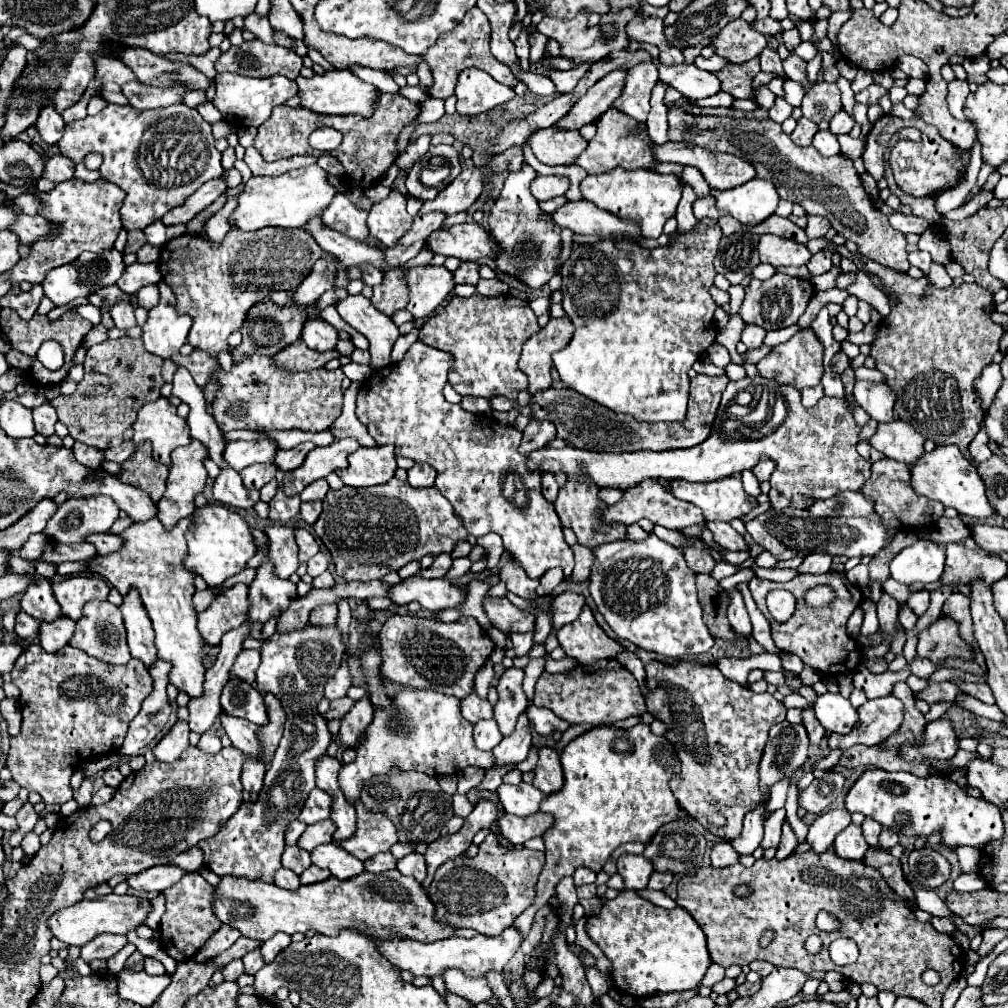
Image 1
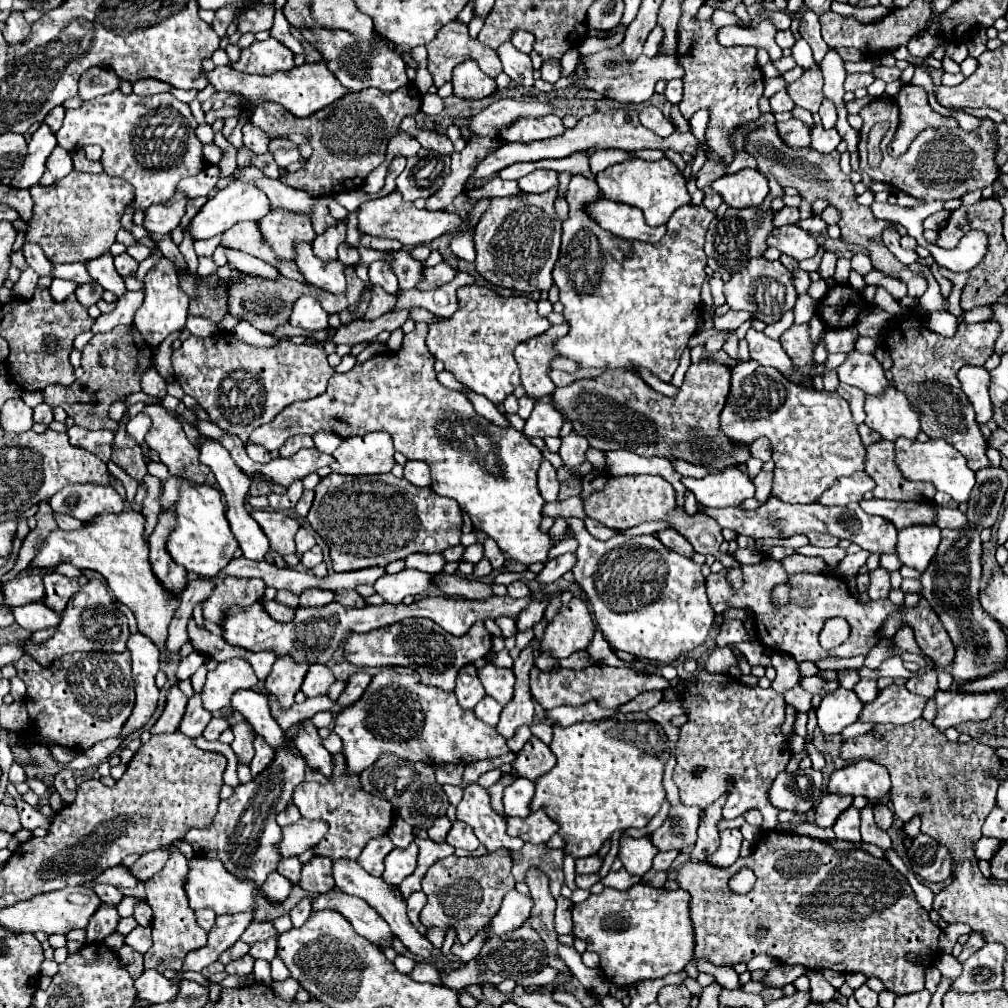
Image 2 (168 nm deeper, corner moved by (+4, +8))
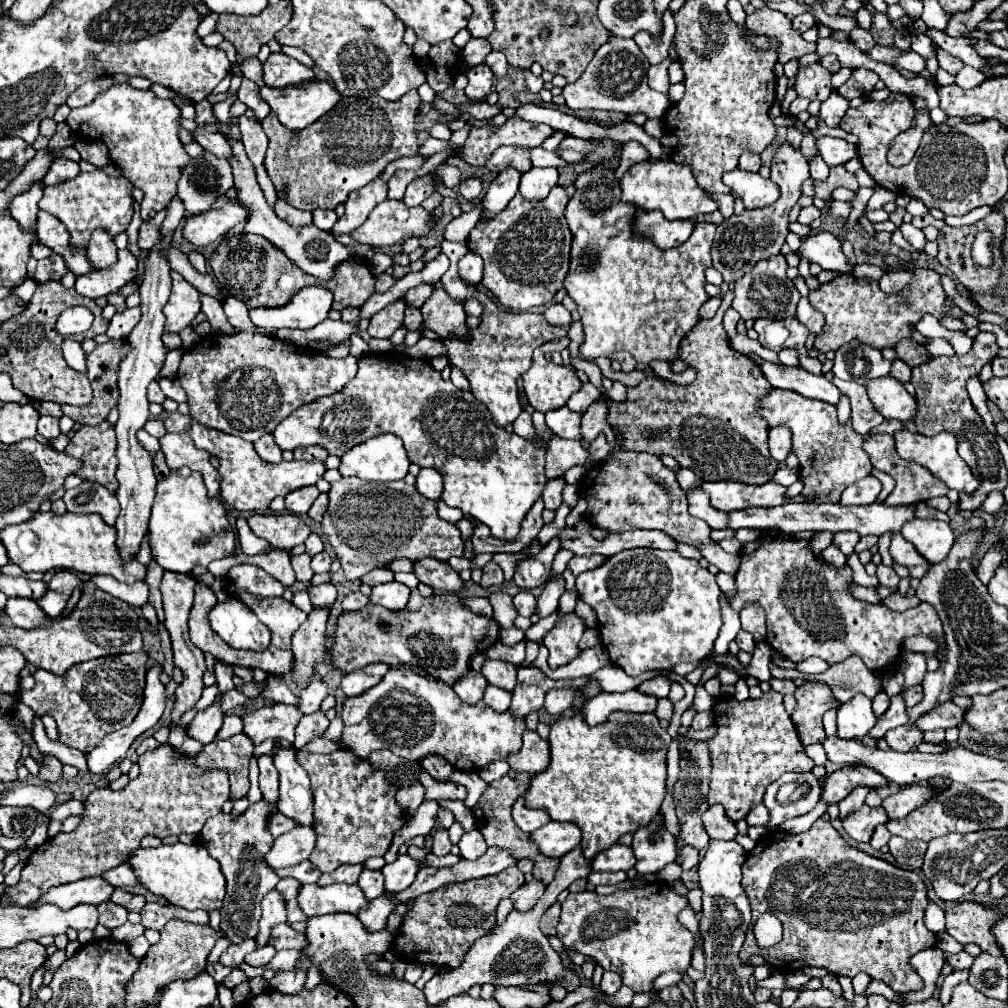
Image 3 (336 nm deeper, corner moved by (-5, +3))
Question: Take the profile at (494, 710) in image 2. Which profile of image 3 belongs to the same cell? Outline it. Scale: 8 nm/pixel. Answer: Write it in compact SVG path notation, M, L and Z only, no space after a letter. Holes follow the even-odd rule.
M487 685L483 701L485 701L489 707L493 707L495 711L507 711L509 705L511 705L511 693L505 691L505 689L501 689L501 687Z

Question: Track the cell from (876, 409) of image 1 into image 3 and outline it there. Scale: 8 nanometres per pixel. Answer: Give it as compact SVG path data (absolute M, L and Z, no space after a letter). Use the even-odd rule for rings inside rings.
M851 339L835 351L833 373L843 381L855 381L867 385L871 379L887 377L891 361L881 355L879 349L863 343L861 339Z

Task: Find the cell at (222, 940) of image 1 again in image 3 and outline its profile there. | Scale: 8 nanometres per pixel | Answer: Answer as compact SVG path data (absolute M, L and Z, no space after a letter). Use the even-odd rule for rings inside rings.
M147 903L141 911L145 929L161 929L171 919L183 919L189 923L209 923L209 915L205 911L189 911L179 909L175 905L163 905L163 903Z

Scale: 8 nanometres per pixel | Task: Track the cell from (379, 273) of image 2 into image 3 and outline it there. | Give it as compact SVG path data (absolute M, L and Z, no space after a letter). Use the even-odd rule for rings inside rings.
M405 309L405 327L407 331L423 331L423 317L419 309Z

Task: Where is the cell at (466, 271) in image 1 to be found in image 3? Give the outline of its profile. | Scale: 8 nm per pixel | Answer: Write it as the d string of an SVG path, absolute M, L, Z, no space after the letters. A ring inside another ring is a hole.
M419 285L419 287L413 287L405 293L403 301L407 307L421 307L429 297L431 297L431 291L433 291L433 285Z

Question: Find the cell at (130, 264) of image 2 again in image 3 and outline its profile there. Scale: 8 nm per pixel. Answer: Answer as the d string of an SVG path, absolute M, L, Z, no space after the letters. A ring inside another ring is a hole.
M129 249L117 251L117 263L103 271L91 271L89 275L77 277L75 289L91 299L117 293L123 285L137 277L137 259Z

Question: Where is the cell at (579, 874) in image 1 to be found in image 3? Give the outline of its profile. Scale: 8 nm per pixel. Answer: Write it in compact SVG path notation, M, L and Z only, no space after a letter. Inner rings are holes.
M621 843L611 845L593 859L593 871L629 871L635 867L633 849Z

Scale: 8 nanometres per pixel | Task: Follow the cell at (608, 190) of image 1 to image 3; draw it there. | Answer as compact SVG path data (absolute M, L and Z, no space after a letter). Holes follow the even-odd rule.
M645 161L639 165L633 165L621 179L621 201L633 203L641 209L653 211L659 209L669 221L673 219L695 219L701 213L713 213L719 209L719 203L709 197L695 181L691 167L679 165L673 161Z

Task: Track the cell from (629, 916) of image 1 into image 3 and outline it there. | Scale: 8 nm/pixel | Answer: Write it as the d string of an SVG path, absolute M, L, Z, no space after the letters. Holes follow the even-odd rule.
M663 881L641 889L615 891L605 897L595 891L569 893L561 905L557 937L567 951L593 957L605 971L619 973L623 985L635 993L645 993L653 987L657 975L665 971L685 973L691 963L695 937L677 919L685 905L687 899L671 891Z

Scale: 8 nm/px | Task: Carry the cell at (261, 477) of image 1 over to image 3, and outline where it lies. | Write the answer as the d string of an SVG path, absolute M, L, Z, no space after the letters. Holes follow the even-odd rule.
M267 433L267 435L263 435L259 441L255 441L255 449L257 449L259 457L265 459L265 461L269 461L269 463L281 461L281 449L279 449L277 443L273 441L273 435L271 435L271 433Z

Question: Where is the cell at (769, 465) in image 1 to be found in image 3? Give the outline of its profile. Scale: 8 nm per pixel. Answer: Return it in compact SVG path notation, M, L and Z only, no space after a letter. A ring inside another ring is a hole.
M771 427L769 429L769 449L773 459L777 459L779 463L783 463L787 459L787 455L791 453L791 431L789 427Z

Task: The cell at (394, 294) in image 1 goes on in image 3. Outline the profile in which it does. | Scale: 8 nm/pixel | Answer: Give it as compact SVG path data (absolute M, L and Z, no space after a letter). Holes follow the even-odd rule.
M403 299L389 303L385 309L371 317L367 333L377 339L389 339L403 325L403 311L405 311Z

